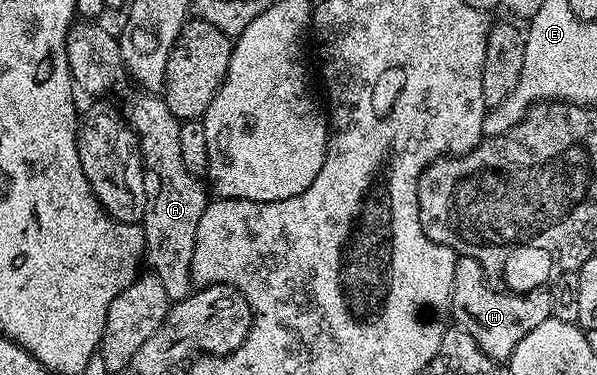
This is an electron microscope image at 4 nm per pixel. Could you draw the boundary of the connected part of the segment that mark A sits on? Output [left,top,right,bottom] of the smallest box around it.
[123,92,207,302]

